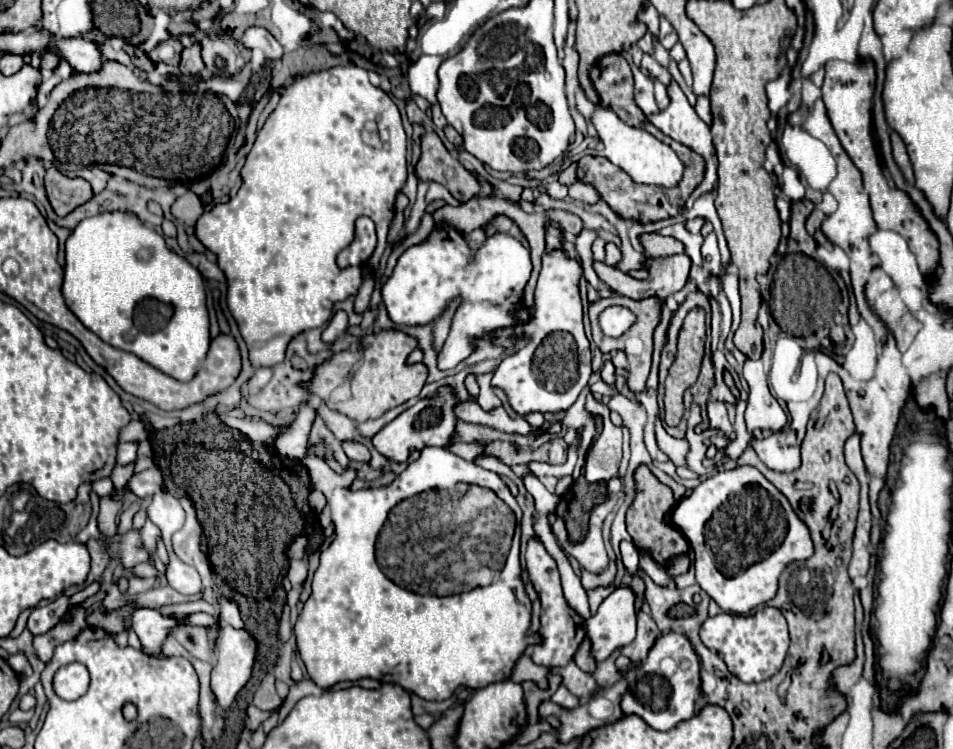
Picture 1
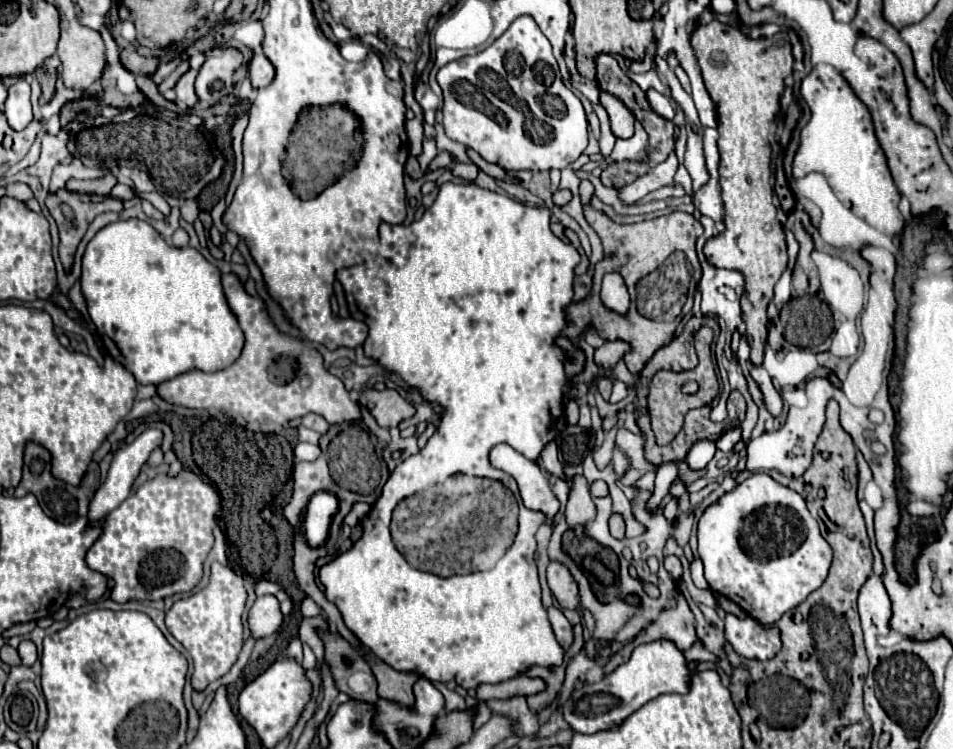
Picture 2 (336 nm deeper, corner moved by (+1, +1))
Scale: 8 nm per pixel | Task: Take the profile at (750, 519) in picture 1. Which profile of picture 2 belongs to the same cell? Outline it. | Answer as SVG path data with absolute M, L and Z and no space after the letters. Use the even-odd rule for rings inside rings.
M753 473L731 493L725 493L717 503L707 507L699 519L699 557L703 559L705 579L711 591L735 601L761 625L773 625L823 585L833 551L799 493L779 485L767 473Z

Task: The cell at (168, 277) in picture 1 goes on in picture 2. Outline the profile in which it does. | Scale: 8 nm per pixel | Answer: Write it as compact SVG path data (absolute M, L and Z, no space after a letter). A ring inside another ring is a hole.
M129 219L129 221L115 221L107 227L103 227L87 245L85 249L85 255L83 255L83 273L81 273L81 289L83 289L83 295L85 295L85 301L87 301L87 309L89 309L89 315L93 315L93 323L97 325L97 331L107 347L107 353L117 361L121 363L135 379L137 383L141 385L159 385L167 379L173 379L181 373L187 373L191 369L201 369L201 371L221 371L225 367L229 367L239 355L241 355L241 349L243 349L243 343L245 343L245 337L243 337L243 331L239 327L239 321L237 317L233 315L233 311L229 309L229 303L225 299L225 293L223 293L223 285L221 285L221 271L209 263L199 251L195 251L193 247L171 247L163 241L163 237L145 221L139 221L139 219Z

